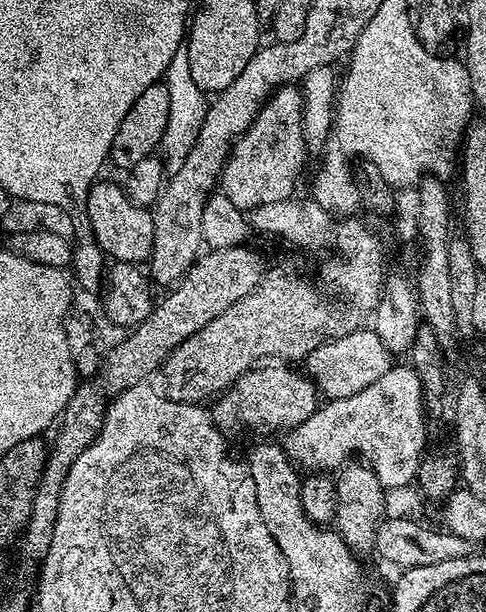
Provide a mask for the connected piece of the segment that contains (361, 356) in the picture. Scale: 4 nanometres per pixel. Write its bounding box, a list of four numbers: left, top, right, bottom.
[307,327,394,401]

